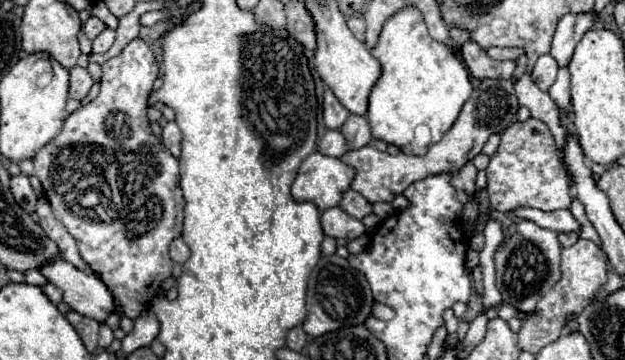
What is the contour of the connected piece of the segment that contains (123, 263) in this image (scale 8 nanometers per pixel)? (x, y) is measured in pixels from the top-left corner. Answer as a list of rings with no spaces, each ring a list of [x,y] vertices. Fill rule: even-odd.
[[[133,39],[117,57],[109,59],[103,63],[103,79],[101,79],[101,93],[85,107],[79,107],[77,111],[73,111],[67,119],[65,119],[65,125],[63,125],[63,131],[53,139],[49,141],[47,145],[43,145],[37,155],[33,157],[33,163],[35,163],[35,175],[39,177],[41,185],[43,185],[43,191],[45,191],[45,197],[53,209],[53,215],[57,221],[61,221],[65,225],[65,229],[73,235],[73,239],[77,241],[77,247],[79,247],[79,253],[81,257],[91,265],[93,271],[97,271],[103,279],[103,283],[107,285],[107,289],[113,293],[115,297],[115,303],[119,303],[125,311],[127,317],[131,319],[137,319],[141,315],[141,311],[145,311],[153,297],[159,293],[159,287],[161,283],[171,277],[171,269],[173,269],[173,263],[169,259],[169,243],[181,235],[181,209],[183,209],[183,193],[181,193],[181,187],[179,187],[179,161],[161,145],[161,139],[153,135],[153,131],[149,129],[149,119],[147,119],[147,99],[149,99],[149,93],[153,89],[153,83],[157,79],[157,73],[159,73],[159,65],[157,65],[157,59],[155,59],[155,53],[149,49],[149,45],[143,41],[143,39]]]

